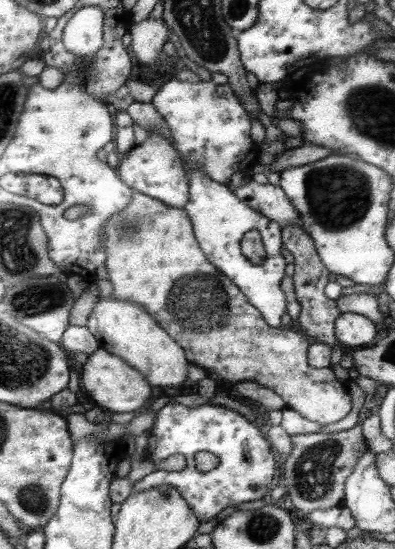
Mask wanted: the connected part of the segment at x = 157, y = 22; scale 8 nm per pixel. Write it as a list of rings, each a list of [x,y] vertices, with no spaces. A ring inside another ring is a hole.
[[[163,16],[147,18],[132,25],[132,50],[137,62],[146,69],[159,60],[165,42],[169,42],[169,29]]]

